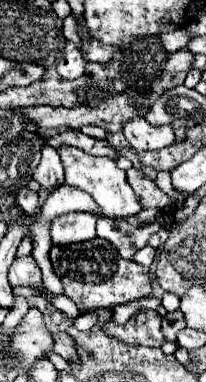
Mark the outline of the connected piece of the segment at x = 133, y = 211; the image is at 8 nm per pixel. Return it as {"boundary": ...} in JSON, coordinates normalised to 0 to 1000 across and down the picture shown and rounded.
{"boundary":[[[301,380],[282,390],[282,401],[291,401],[301,427],[311,427],[320,479],[359,484],[359,490],[388,490],[398,500],[437,505],[505,568],[621,573],[621,568],[650,568],[689,552],[670,510],[650,505],[650,495],[631,490],[631,479],[612,469],[612,453],[592,442],[573,442],[553,416],[534,416],[534,411],[447,411],[447,406],[408,401],[398,390],[369,390],[369,385],[340,385],[340,380]]]}

